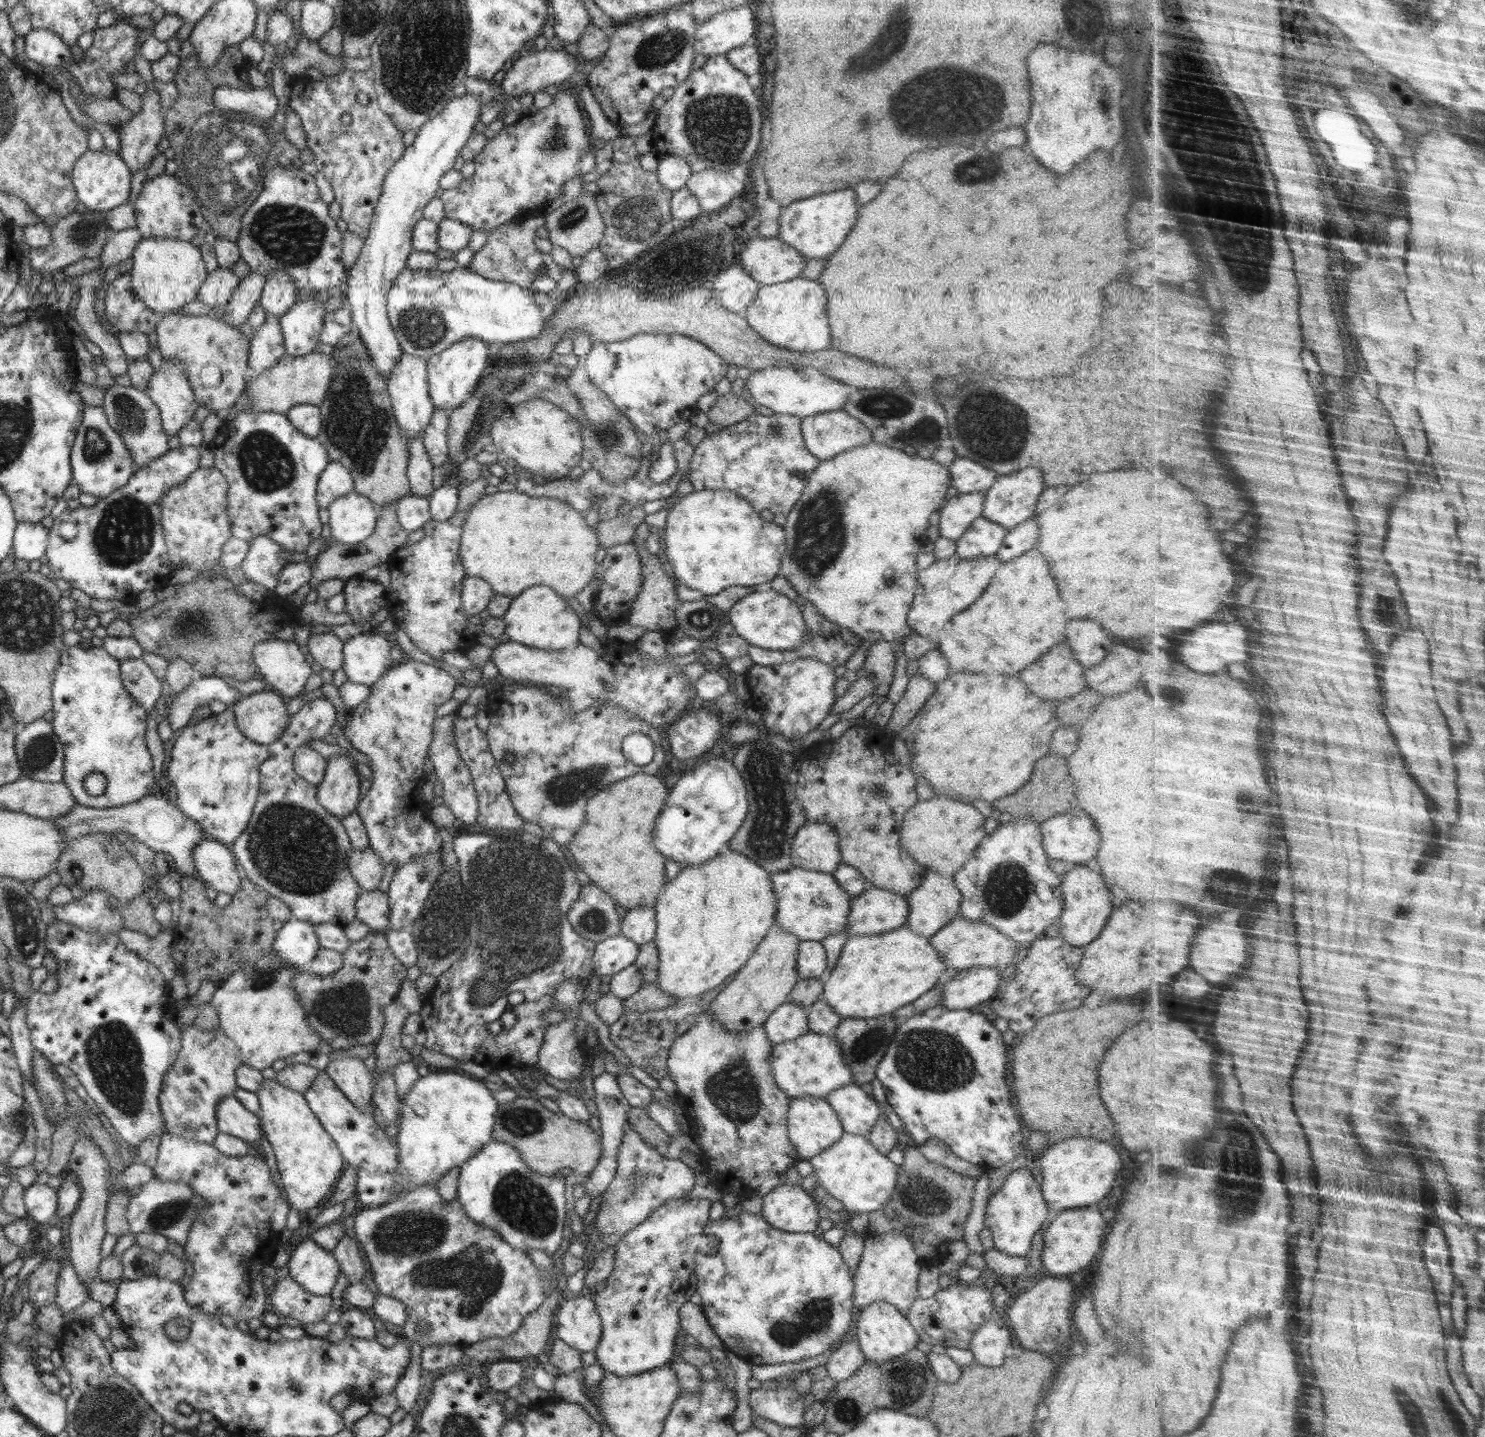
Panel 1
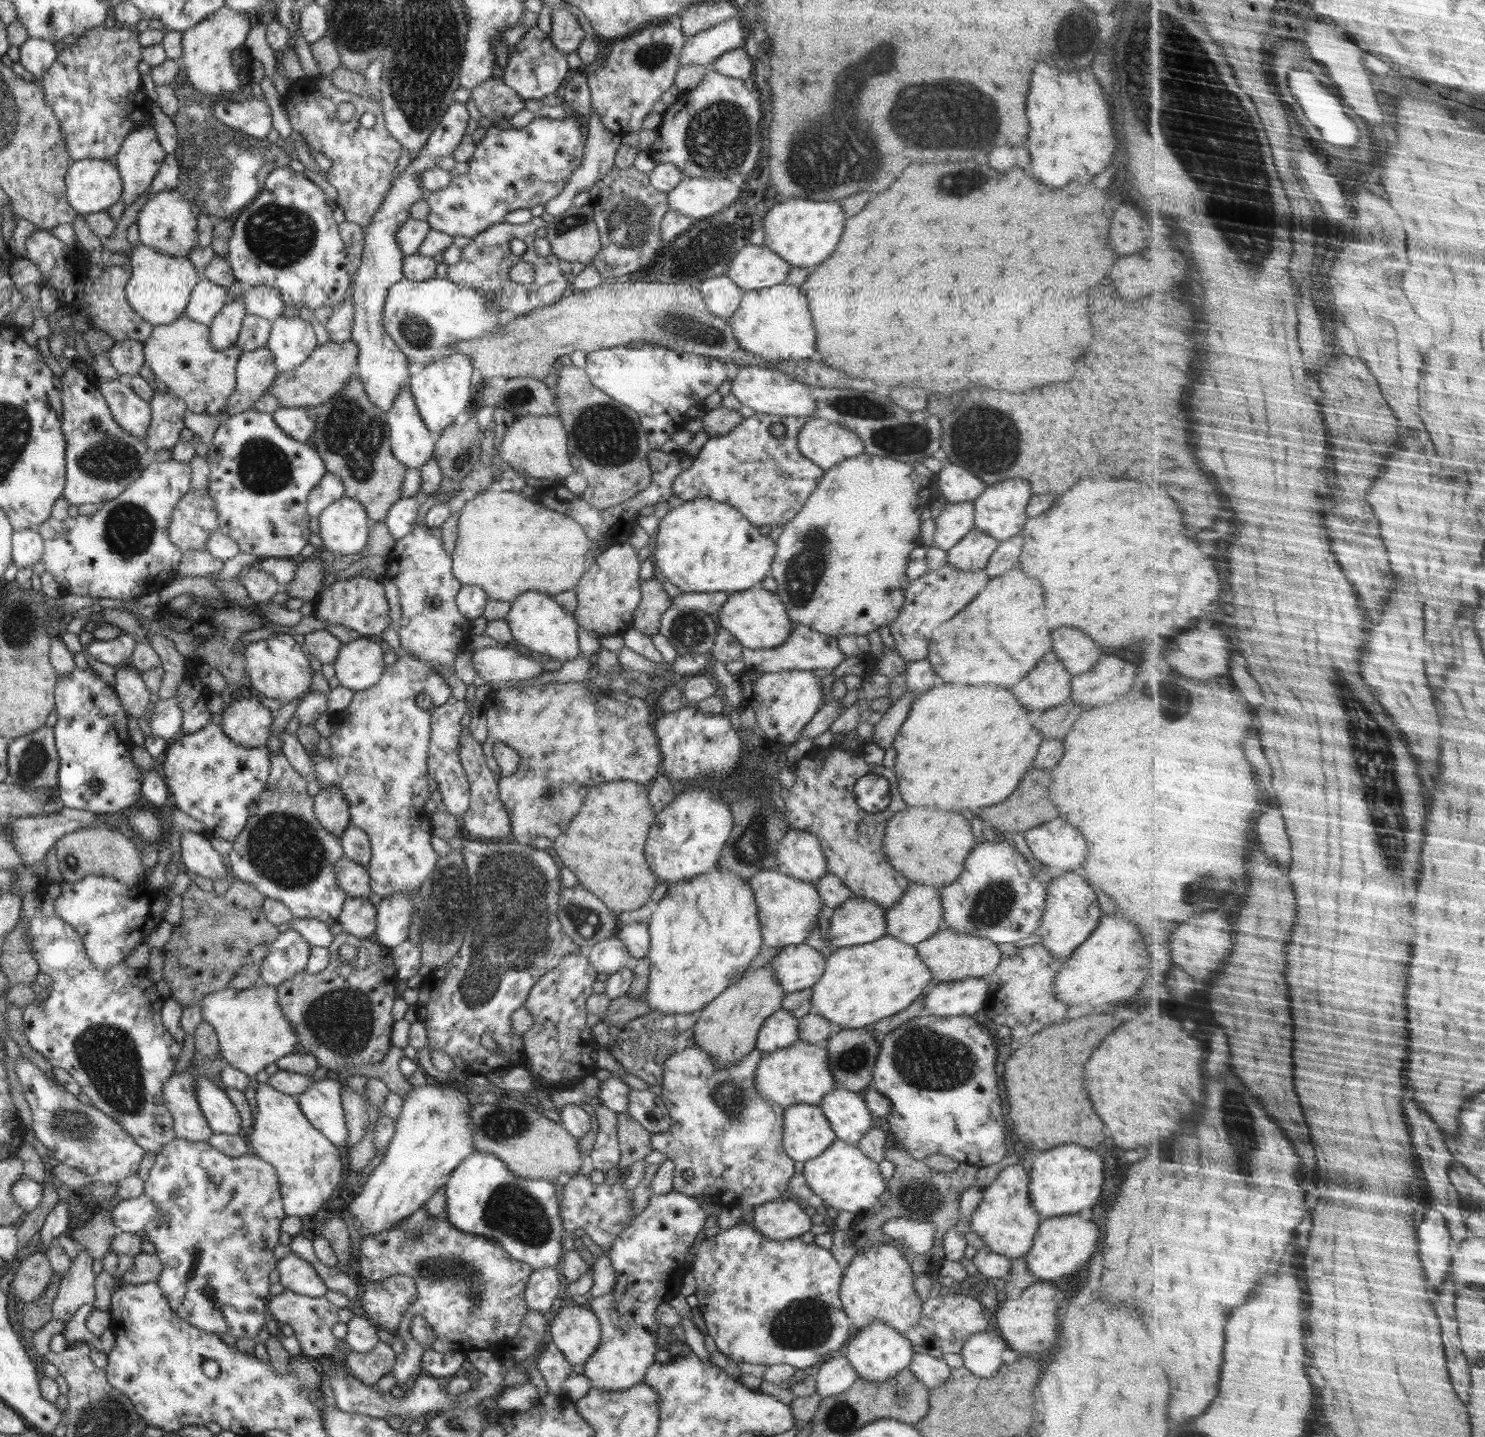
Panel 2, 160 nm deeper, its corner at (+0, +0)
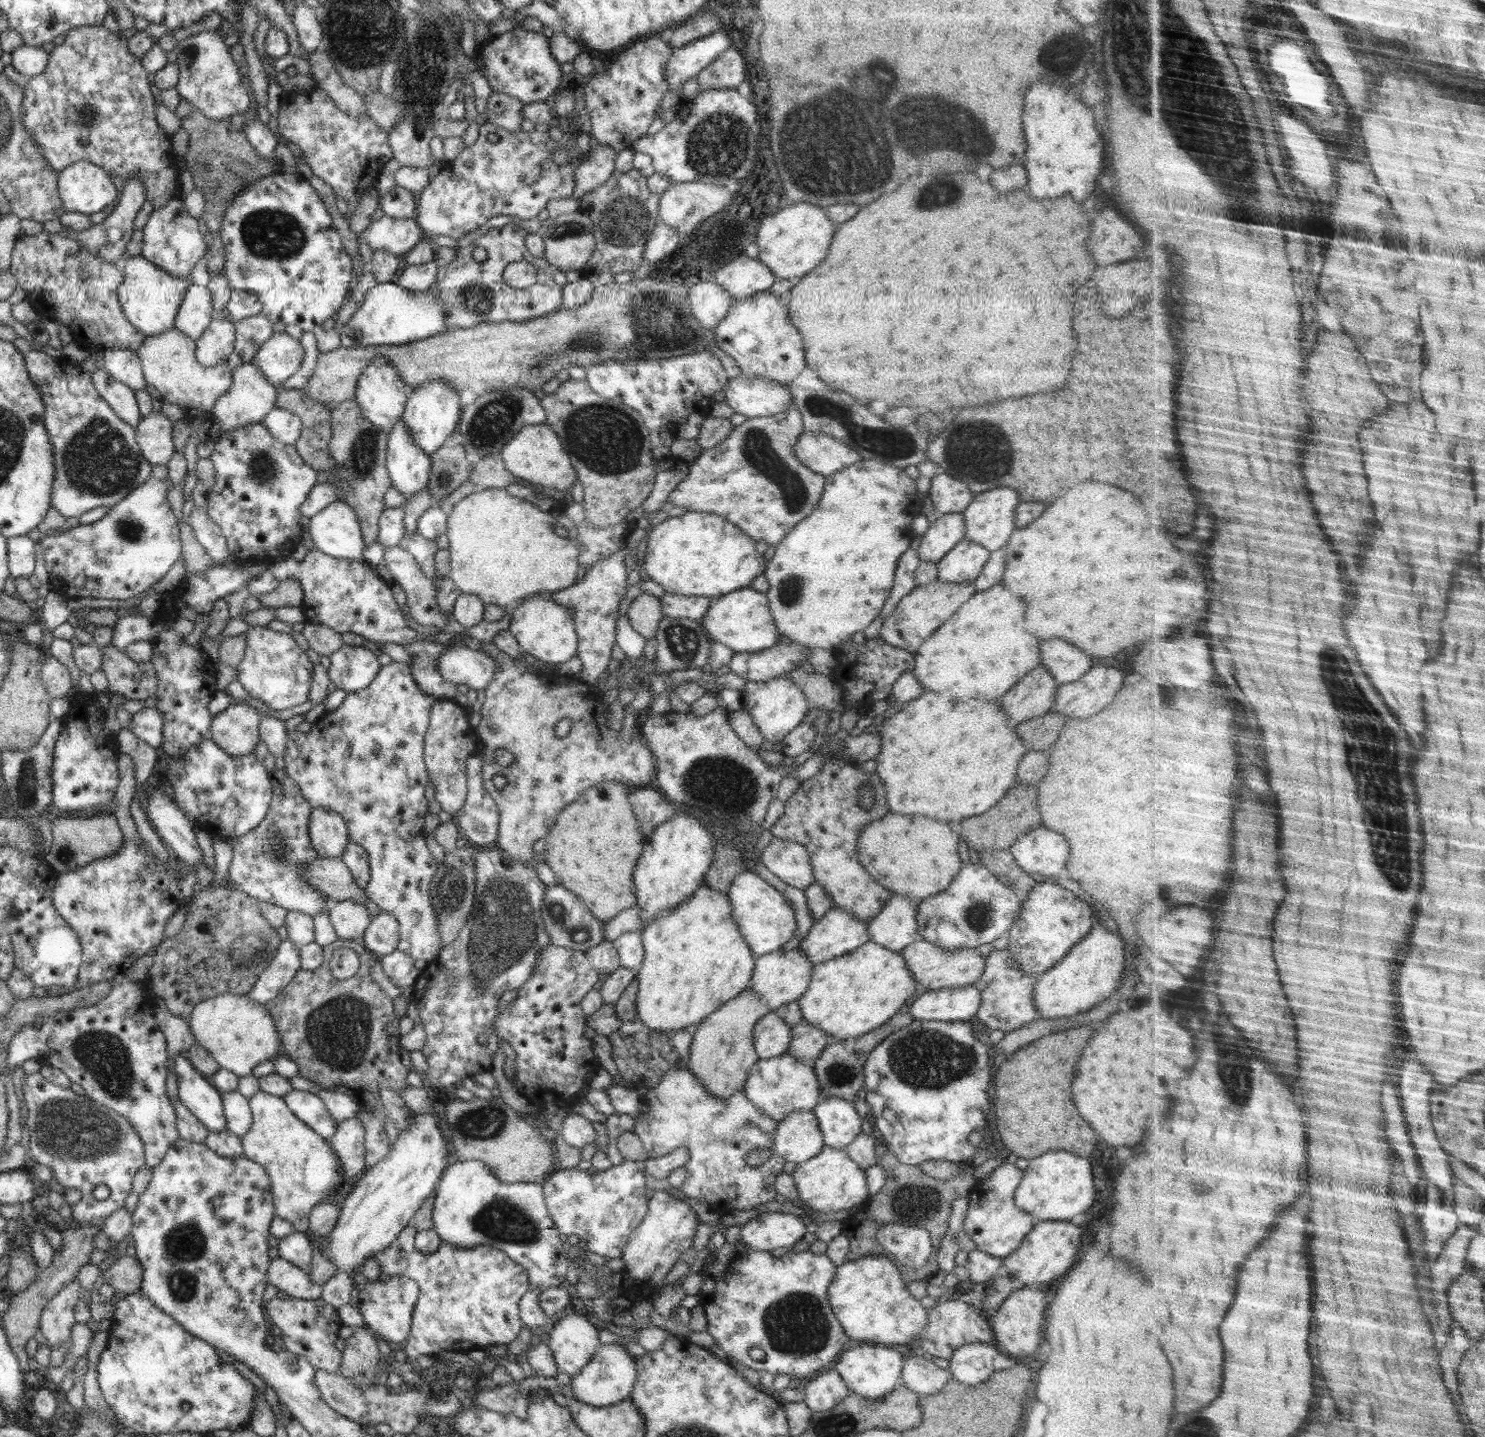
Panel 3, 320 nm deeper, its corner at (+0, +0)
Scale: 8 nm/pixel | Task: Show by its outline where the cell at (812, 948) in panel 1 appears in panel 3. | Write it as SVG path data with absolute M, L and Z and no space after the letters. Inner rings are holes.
M798 948L790 951L774 951L755 957L755 965L749 982L750 988L759 994L768 1005L770 1012L774 1012L787 1002L798 1000L810 984L813 966L808 957Z

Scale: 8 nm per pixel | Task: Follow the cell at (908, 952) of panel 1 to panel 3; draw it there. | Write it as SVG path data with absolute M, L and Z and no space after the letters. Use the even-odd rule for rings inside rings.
M869 940L849 953L815 964L810 984L797 1003L800 1005L803 1020L810 1026L820 1028L829 1036L836 1036L844 1041L862 1036L890 1020L916 992L916 988L918 983L908 970L901 951L890 950Z

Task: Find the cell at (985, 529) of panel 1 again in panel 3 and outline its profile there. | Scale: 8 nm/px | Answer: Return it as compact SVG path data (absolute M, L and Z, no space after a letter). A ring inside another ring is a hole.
M964 538L937 562L937 579L948 583L974 582L990 555L983 546Z

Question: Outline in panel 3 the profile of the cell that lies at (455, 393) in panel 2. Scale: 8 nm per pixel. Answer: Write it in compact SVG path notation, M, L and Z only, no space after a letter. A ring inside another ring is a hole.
M430 381L412 390L407 398L405 409L401 419L414 438L414 443L426 451L430 457L438 451L446 442L455 437L455 429L460 422L463 408L458 403L459 394L452 385L442 381Z

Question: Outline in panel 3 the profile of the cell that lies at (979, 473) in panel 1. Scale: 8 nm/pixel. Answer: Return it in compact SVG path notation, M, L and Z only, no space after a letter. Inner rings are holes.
M947 472L931 478L929 494L937 515L962 512L975 495L969 486Z

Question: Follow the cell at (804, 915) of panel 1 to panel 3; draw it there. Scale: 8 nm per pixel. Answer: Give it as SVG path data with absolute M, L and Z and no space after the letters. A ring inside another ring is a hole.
M753 869L736 875L726 893L730 899L732 915L738 923L738 929L754 957L782 950L782 945L794 936L798 928L794 909L782 893L756 875Z

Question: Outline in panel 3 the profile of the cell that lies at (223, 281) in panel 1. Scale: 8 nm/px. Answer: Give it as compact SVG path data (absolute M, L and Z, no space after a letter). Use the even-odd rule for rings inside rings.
M190 283L178 308L174 327L195 342L202 336L213 318L210 291L207 287Z

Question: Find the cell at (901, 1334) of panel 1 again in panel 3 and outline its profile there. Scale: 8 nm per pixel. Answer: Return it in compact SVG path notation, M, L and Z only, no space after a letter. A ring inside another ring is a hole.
M862 1343L860 1346L854 1346L843 1351L838 1359L833 1363L833 1368L844 1379L849 1392L859 1394L861 1397L870 1400L881 1399L889 1392L892 1392L897 1386L903 1384L902 1367L904 1360L899 1353L898 1348L889 1346Z

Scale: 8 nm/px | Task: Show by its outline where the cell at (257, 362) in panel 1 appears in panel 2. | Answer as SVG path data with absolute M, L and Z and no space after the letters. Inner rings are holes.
M268 344L242 353L236 368L236 390L227 398L225 412L231 415L254 408L254 402L270 390L278 370Z

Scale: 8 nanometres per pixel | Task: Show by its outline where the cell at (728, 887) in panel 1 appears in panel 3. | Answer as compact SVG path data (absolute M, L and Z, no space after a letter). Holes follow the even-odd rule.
M703 882L688 898L684 899L678 906L675 906L668 912L663 912L660 917L652 920L641 931L641 937L644 947L644 958L640 968L638 968L637 979L638 992L637 992L637 1019L645 1024L648 1028L655 1030L656 1032L673 1032L673 1030L682 1030L696 1028L709 1014L712 1014L715 1010L718 1010L719 1006L722 1006L730 998L734 998L737 994L740 994L744 989L749 988L753 968L755 965L755 957L745 938L738 929L738 923L732 915L732 907L730 899L726 892L720 892L714 890L709 886L706 886Z

